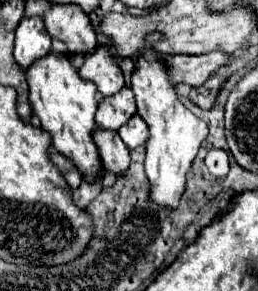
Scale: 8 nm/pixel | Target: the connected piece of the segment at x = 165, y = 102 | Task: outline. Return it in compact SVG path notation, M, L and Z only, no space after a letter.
M150 33L146 37L148 49L138 57L136 69L132 73L132 91L136 99L136 113L148 123L148 141L146 141L146 177L150 181L150 201L156 205L166 205L176 209L178 201L186 187L186 173L208 135L208 125L188 111L176 95L174 85L168 81L168 71L162 65L162 55L150 49L150 43L160 41L160 33Z

